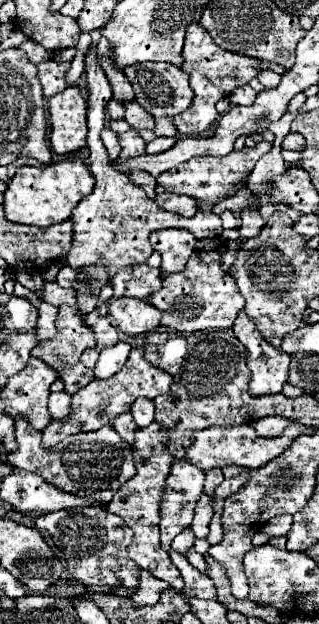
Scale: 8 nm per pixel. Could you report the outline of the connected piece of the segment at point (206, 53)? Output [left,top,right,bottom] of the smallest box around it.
[174,22,284,136]

